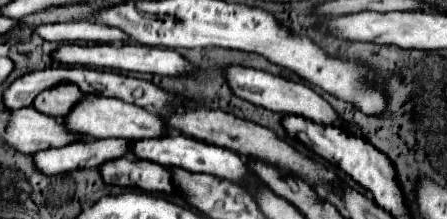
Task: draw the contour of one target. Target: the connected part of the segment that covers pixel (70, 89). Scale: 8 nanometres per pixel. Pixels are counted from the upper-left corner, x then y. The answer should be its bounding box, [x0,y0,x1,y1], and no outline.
[33,82,83,118]

